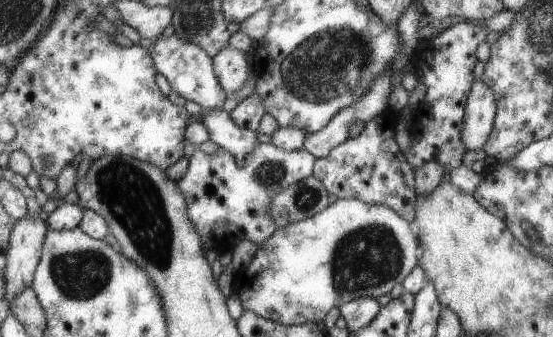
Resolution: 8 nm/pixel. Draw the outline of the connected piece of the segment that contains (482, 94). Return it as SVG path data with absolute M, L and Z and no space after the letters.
M481 78L473 83L464 104L460 139L465 151L483 147L492 129L494 116L495 97Z

